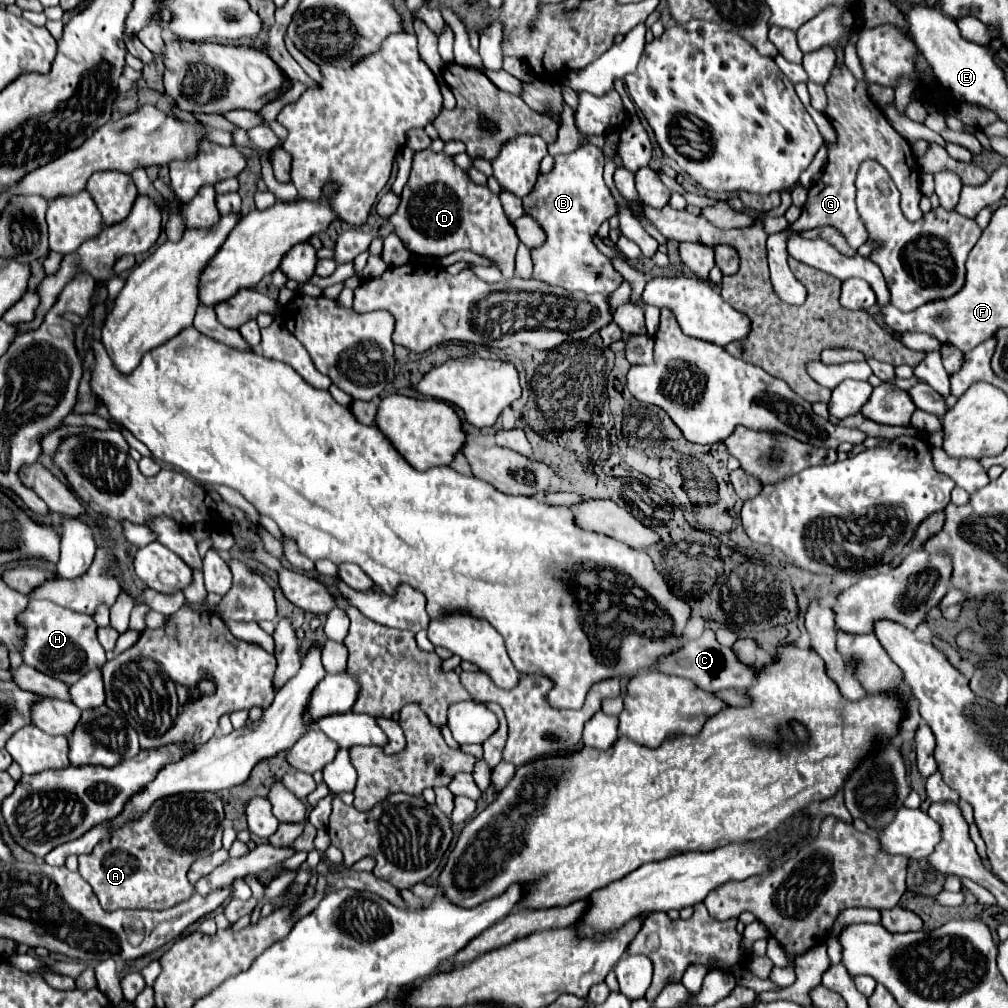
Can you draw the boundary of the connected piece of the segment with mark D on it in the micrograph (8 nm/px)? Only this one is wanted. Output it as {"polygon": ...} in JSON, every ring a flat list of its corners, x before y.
{"polygon":[[430,148,414,154,412,174,402,190,400,208,378,232,380,238,388,234,398,234,412,254,442,258,456,250,470,250,500,268,504,280,514,276,514,256,520,240,502,210,500,198,486,184,474,184,450,156,436,154]]}

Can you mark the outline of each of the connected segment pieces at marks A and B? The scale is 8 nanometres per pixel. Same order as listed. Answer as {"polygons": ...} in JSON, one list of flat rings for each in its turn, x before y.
{"polygons":[[[192,792,192,794,174,794,168,798,160,798,152,804,152,808,134,822,128,822,116,834,100,842,92,854,78,856,78,872,92,886,94,894,100,900,100,906,108,912,118,908,146,908,146,910,164,910,172,908,178,902,184,902,192,896,190,882,186,880,186,872,198,856,208,856,222,848,222,822,224,808,218,794,208,792]],[[588,144,578,150,556,156,554,168,548,174,538,174,532,194,522,198,524,214,534,218,546,234,542,246,532,248,534,278,560,286,568,292,600,292,610,296,624,280,612,266,612,262,596,248,594,234,598,226,616,214,616,202,602,178,604,154,600,148]]]}

